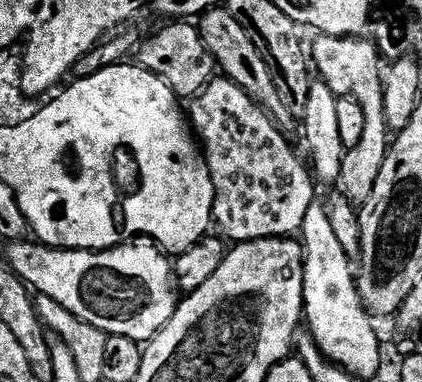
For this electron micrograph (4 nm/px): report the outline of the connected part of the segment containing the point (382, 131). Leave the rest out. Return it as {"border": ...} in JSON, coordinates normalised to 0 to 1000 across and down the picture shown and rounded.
{"border":[[[765,89],[746,102],[739,173],[751,202],[777,220],[801,257],[844,262],[853,293],[863,293],[863,356],[853,356],[853,377],[822,390],[801,463],[808,505],[827,516],[832,531],[855,534],[882,513],[882,492],[891,492],[891,461],[900,461],[900,440],[910,440],[915,395],[929,369],[929,343],[910,304],[910,152],[870,99],[799,99]]]}

